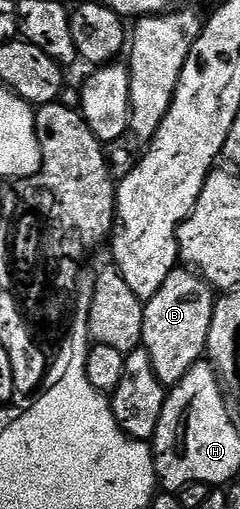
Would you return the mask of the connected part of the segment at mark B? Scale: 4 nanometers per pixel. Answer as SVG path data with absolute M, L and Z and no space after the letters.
M177 269L162 281L162 289L144 304L143 347L150 353L154 373L165 389L171 389L186 377L196 363L205 358L212 314L216 308L213 288L191 269Z

